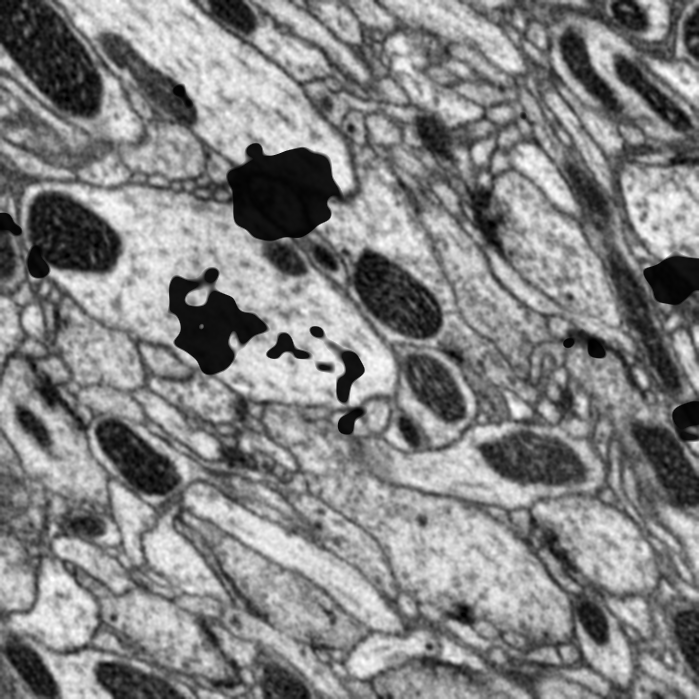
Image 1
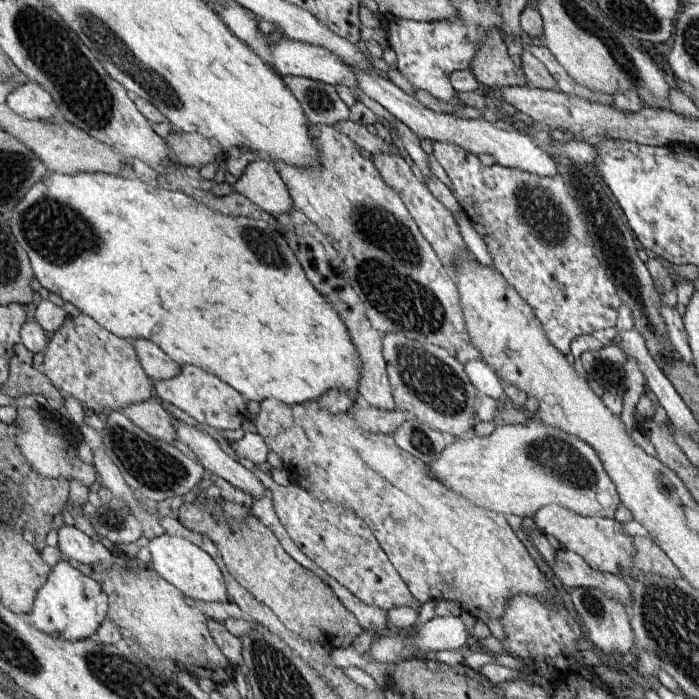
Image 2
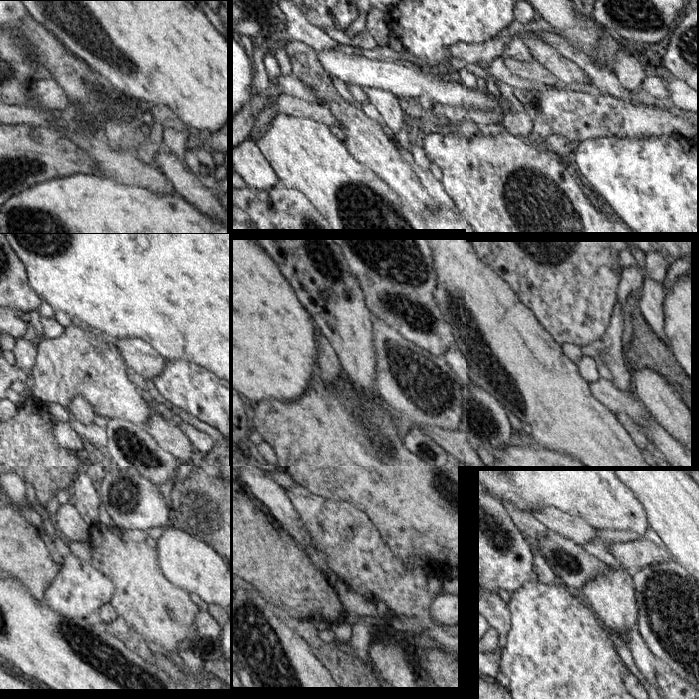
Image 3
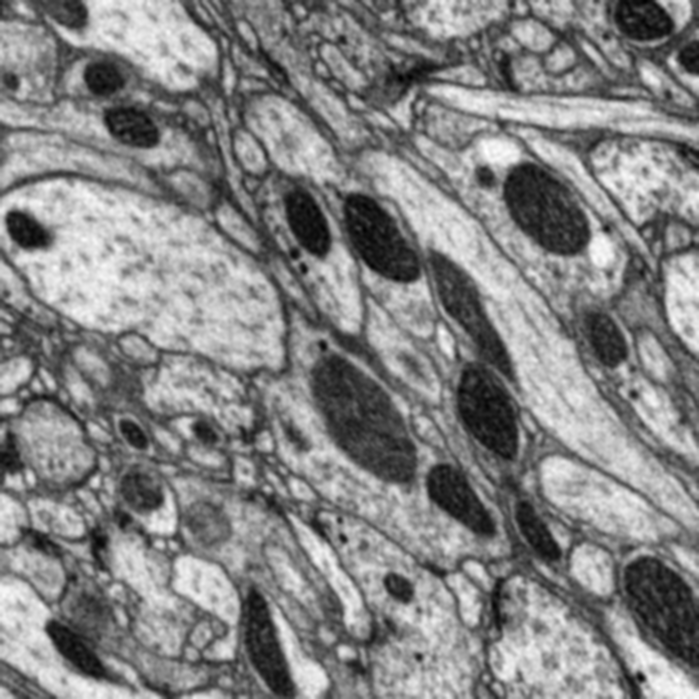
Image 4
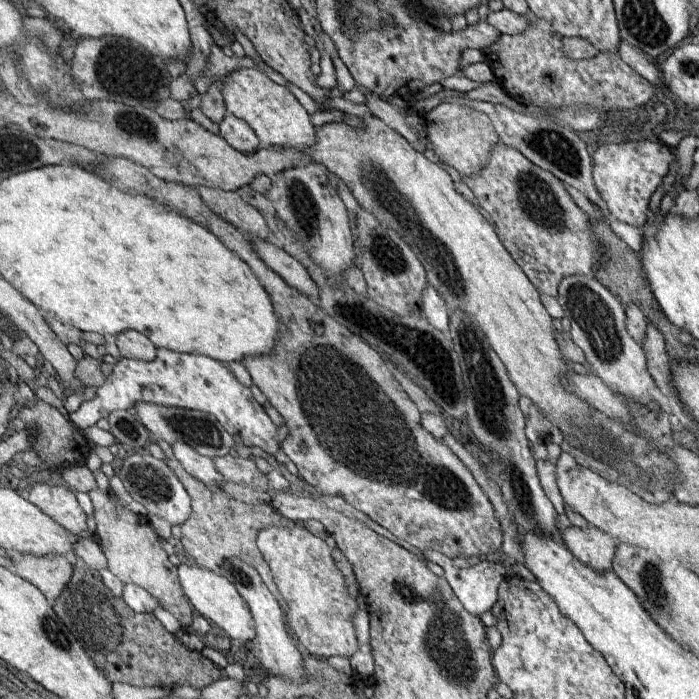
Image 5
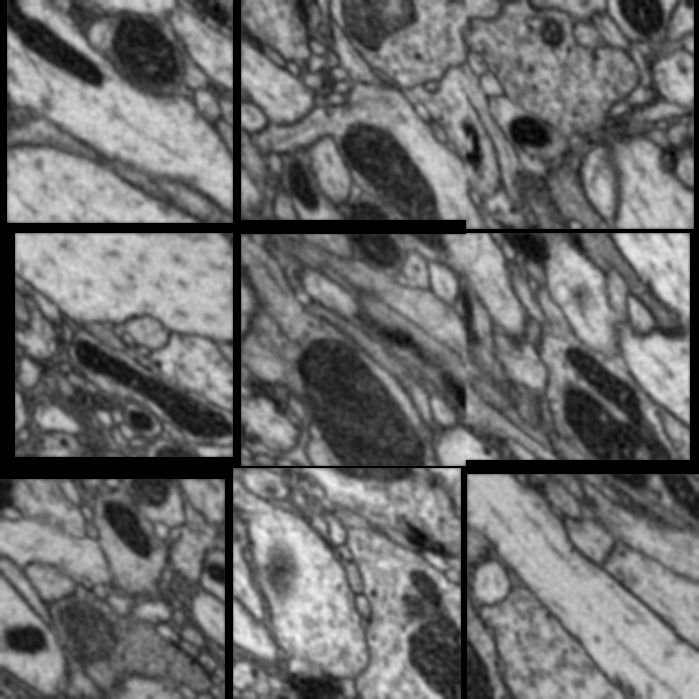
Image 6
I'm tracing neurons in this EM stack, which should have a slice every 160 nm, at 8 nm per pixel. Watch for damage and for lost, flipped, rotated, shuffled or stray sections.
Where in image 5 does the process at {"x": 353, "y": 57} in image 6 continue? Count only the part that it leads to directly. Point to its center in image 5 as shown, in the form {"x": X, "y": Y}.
{"x": 381, "y": 107}

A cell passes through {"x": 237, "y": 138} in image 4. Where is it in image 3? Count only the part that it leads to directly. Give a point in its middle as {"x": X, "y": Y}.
{"x": 250, "y": 162}

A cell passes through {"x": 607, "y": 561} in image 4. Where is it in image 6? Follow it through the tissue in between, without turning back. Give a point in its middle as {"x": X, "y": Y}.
{"x": 591, "y": 539}

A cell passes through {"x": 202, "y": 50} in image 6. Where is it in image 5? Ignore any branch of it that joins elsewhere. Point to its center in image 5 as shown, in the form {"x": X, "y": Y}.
{"x": 281, "y": 121}

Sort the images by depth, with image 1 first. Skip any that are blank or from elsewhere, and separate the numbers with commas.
1, 2, 3, 4, 5, 6

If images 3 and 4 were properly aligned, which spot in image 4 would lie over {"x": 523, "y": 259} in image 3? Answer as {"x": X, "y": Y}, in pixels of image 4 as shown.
{"x": 531, "y": 251}

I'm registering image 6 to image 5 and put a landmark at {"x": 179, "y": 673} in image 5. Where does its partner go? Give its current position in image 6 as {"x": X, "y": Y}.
{"x": 171, "y": 686}

